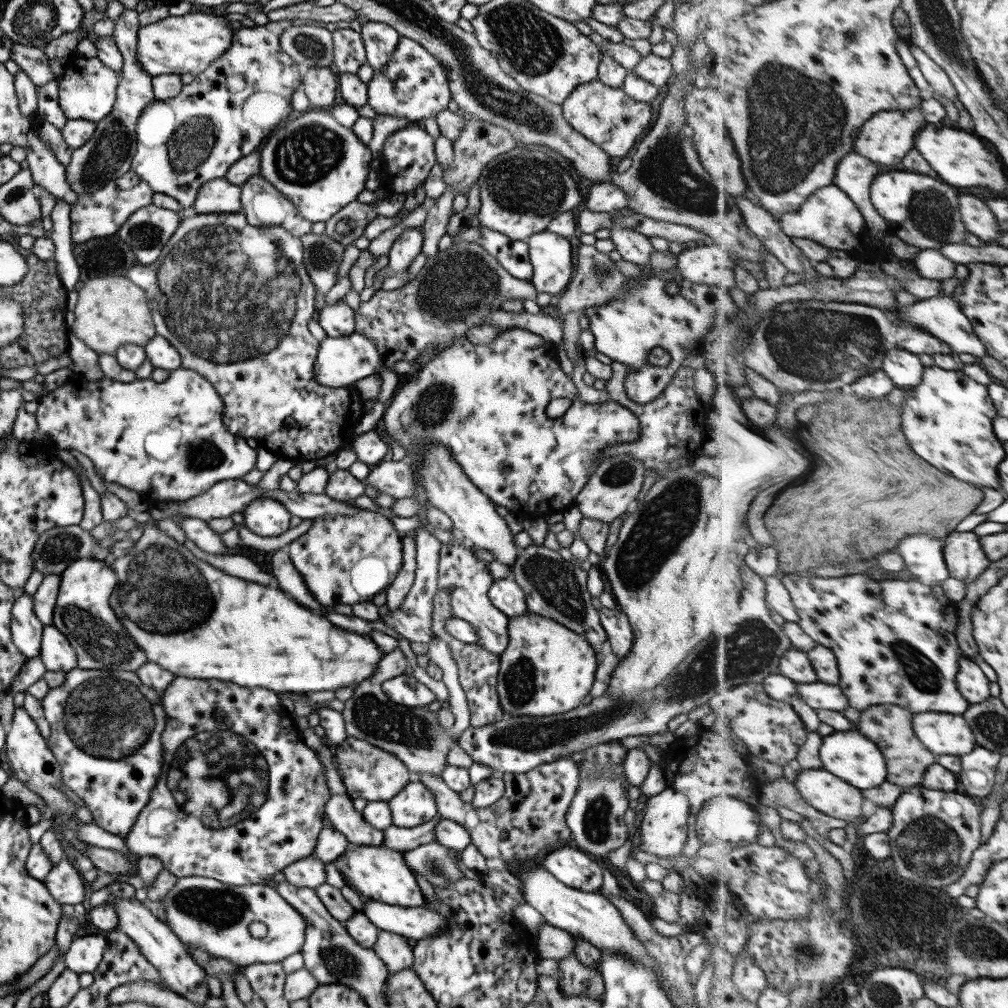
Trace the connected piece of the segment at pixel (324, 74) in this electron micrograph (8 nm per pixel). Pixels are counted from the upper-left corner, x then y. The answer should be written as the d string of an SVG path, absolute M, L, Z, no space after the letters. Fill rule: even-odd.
M328 67L302 70L300 77L310 108L328 109L338 102L335 78Z

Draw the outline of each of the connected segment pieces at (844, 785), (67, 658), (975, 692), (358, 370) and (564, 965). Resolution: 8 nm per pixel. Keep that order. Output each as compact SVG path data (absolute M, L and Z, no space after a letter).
M802 770L797 776L797 791L816 810L832 818L861 823L863 791L827 770Z
M53 625L42 627L39 660L46 671L69 672L77 666L77 656L68 640Z
M963 656L960 660L960 671L957 675L957 686L970 704L980 703L991 697L989 678L975 664L972 658Z
M357 332L339 338L326 337L318 346L317 356L313 362L313 377L323 386L343 387L373 374L378 362L379 355L373 342Z
M569 954L567 958L557 960L558 974L555 984L558 989L569 995L589 995L589 997L599 997L603 1000L604 984L600 972L585 968L575 954Z

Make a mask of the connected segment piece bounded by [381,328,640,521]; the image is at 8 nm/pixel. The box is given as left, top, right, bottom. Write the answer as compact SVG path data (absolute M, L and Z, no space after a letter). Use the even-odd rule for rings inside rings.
M513 328L507 331L501 331L487 344L473 344L466 340L466 336L455 338L449 345L439 348L435 352L429 353L418 362L417 376L411 377L406 375L401 378L398 387L393 396L386 405L383 416L381 417L384 430L389 434L393 442L397 442L406 452L415 452L417 448L427 448L429 444L441 444L449 452L449 456L461 472L467 476L473 486L485 493L485 496L491 499L495 505L504 506L508 512L514 513L521 521L525 519L534 519L535 517L546 518L552 512L563 511L565 508L575 506L575 496L579 490L585 486L587 479L591 477L595 467L597 467L597 451L603 449L606 445L615 445L623 442L635 442L639 439L640 430L637 417L629 410L622 408L619 404L606 401L602 404L589 405L581 403L576 398L576 388L571 379L559 368L556 356L556 344L551 341L542 340L539 336L526 332L519 328ZM557 398L566 398L571 402L571 406L557 418L547 417L545 409L549 402Z

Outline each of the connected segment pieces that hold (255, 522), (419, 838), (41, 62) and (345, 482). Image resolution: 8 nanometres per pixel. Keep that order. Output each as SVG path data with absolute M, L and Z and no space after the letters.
M255 498L241 513L243 526L258 536L280 536L289 529L291 515L286 507L271 498Z
M433 816L431 820L413 828L397 828L392 824L382 830L383 840L381 845L397 851L407 851L416 846L423 846L435 841L435 826L440 817Z
M12 43L9 48L10 58L35 86L43 86L56 79L49 69L49 59L39 48Z
M323 466L329 471L329 479L325 483L324 493L341 502L348 502L357 498L357 496L368 492L364 482L355 479L348 469L337 469L329 466Z

